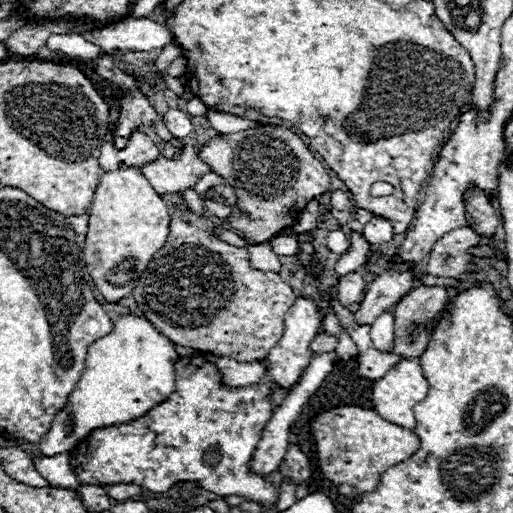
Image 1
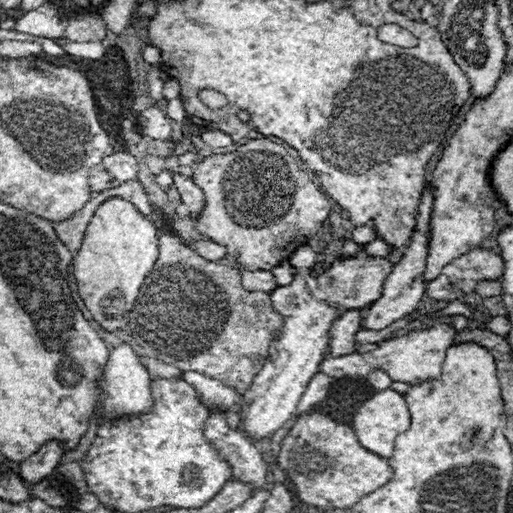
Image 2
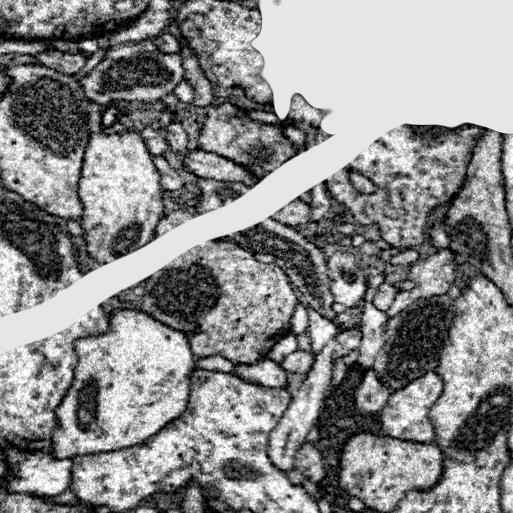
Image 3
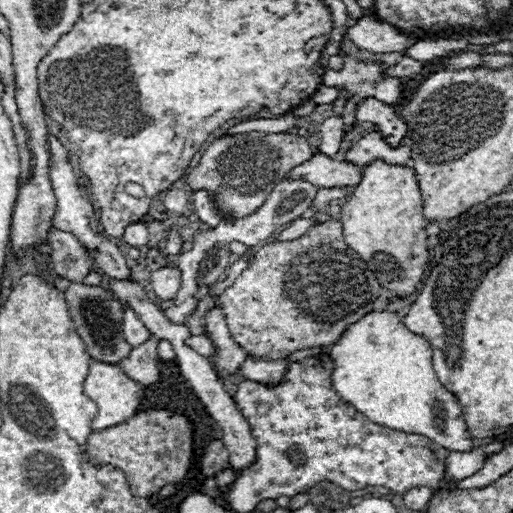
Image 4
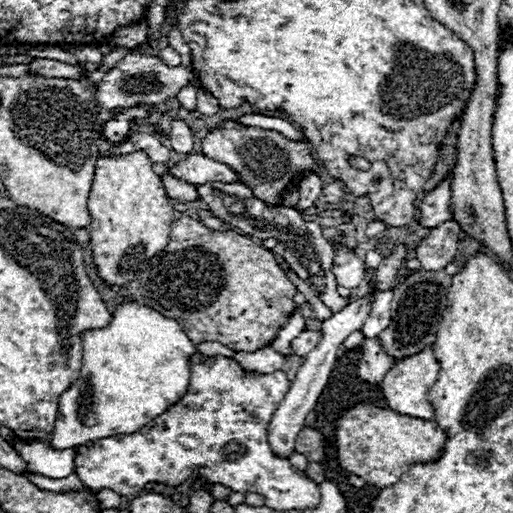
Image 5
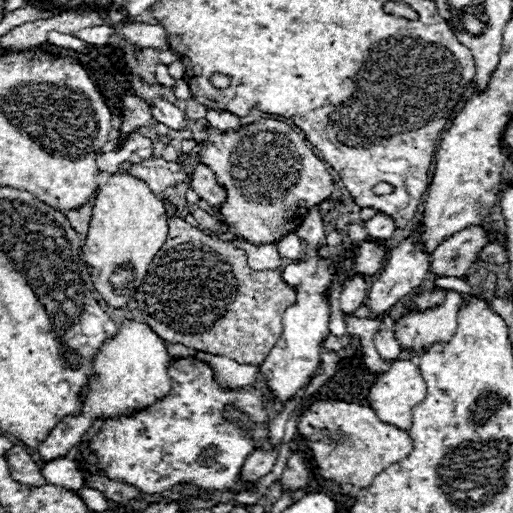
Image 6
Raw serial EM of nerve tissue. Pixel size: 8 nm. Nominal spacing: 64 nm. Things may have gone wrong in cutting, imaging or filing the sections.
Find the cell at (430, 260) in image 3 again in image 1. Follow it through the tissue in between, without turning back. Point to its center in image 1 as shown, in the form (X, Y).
(451, 257)

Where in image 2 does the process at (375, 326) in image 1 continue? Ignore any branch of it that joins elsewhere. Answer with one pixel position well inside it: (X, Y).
(379, 380)

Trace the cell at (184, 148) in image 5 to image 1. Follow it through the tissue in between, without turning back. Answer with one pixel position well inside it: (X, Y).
(178, 123)

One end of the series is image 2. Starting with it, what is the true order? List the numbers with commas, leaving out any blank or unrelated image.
2, 6, 1, 4, 5, 3

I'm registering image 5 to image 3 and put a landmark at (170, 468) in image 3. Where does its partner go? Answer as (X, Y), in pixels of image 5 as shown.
(174, 453)

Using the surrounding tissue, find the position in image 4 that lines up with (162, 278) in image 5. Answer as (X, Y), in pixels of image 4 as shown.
(354, 280)

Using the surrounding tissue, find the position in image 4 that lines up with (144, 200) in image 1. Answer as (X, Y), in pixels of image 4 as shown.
(368, 200)

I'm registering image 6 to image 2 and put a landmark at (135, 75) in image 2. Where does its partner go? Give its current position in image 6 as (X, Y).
(138, 56)

